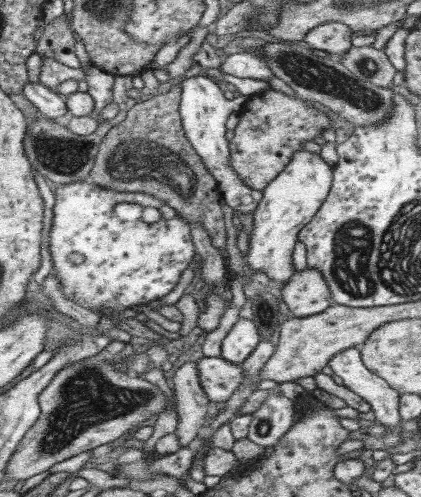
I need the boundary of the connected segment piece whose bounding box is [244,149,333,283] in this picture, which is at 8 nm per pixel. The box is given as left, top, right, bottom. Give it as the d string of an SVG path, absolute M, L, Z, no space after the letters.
M306 149L294 152L292 160L284 167L284 170L276 176L276 178L268 183L268 186L262 191L263 199L260 200L256 211L253 212L254 225L252 226L252 235L244 262L248 268L256 272L266 274L272 280L280 280L287 283L294 276L294 265L292 265L292 254L294 254L294 246L298 242L298 232L304 228L312 216L316 216L318 208L326 201L331 190L333 181L333 167L328 165L320 154L315 154Z

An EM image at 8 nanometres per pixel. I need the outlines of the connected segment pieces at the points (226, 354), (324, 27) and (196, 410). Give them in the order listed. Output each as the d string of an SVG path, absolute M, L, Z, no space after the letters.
M238 319L222 341L220 357L240 365L261 341L259 328L253 320Z
M332 21L312 28L304 37L304 41L315 49L342 57L352 48L351 35L348 25Z
M187 361L178 368L173 382L175 385L173 400L179 421L174 433L178 435L181 448L194 444L200 425L213 409L208 405L210 400L198 379L196 361Z

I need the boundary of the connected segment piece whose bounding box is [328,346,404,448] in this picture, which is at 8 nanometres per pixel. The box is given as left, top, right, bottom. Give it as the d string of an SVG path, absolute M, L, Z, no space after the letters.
M356 346L346 348L344 351L332 355L332 359L328 361L328 366L336 376L340 376L344 381L344 386L356 392L368 404L370 404L372 412L374 412L376 419L380 424L386 427L386 432L383 435L383 442L388 448L396 447L402 442L401 432L404 431L400 428L400 413L399 413L399 398L401 394L388 385L383 378L374 374L361 359L361 347Z

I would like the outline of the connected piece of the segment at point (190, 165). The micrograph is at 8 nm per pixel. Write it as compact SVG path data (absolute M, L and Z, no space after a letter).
M181 84L168 93L139 100L126 120L114 126L100 143L88 181L118 193L145 193L168 204L188 222L200 222L214 247L225 252L227 238L222 206L223 195L214 175L208 171L184 133L180 121Z

